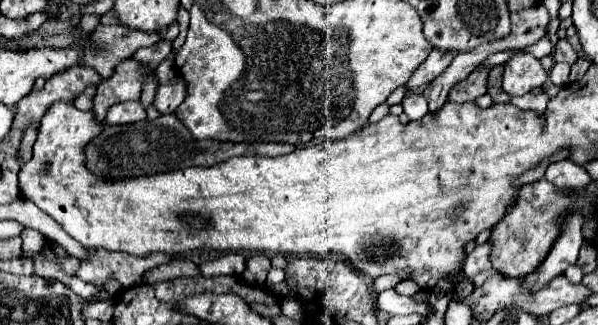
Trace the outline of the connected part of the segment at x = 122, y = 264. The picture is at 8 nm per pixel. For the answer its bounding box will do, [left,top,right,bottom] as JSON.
[75,248,161,288]

